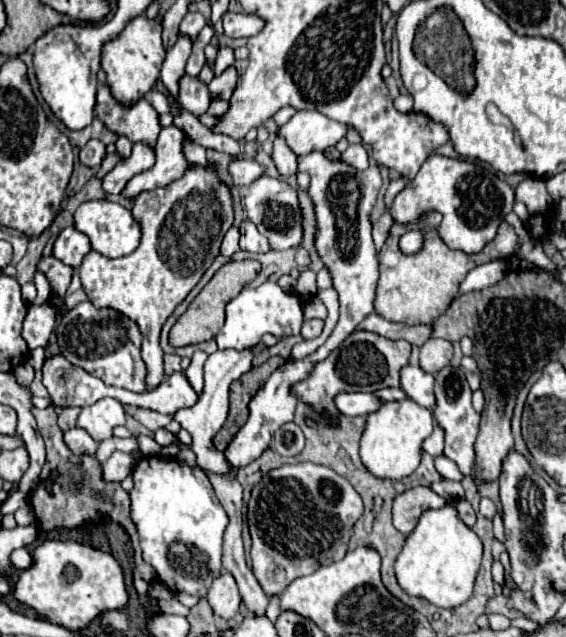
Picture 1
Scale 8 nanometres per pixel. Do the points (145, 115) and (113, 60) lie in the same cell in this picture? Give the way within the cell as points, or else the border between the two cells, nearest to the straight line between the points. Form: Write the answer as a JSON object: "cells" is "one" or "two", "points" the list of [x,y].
{"cells":"two","points":[[107,84],[111,88],[114,100],[119,100],[122,104],[136,103],[140,98],[146,97]]}

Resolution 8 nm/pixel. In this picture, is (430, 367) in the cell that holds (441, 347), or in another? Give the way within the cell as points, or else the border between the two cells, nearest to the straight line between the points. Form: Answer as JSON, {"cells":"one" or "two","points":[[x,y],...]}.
{"cells":"one","points":[[436,357]]}

